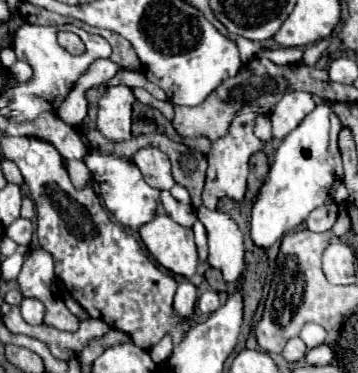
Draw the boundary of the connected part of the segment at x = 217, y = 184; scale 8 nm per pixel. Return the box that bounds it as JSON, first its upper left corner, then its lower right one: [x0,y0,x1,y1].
[202,108,268,210]

